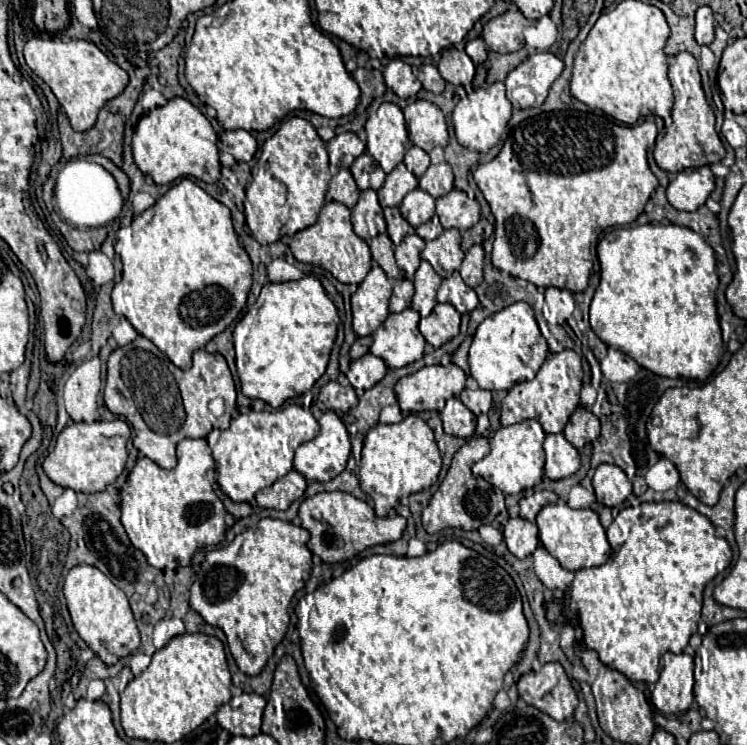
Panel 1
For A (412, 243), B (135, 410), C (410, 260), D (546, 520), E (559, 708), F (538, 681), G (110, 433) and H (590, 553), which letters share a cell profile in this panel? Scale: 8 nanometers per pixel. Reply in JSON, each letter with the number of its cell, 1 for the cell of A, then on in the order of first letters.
{"A":1,"B":2,"C":1,"D":3,"E":4,"F":4,"G":5,"H":3}

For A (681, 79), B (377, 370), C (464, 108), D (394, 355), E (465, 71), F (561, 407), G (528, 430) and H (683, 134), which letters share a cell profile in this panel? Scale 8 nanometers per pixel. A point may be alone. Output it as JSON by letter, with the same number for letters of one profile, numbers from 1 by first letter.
{"A":1,"B":2,"C":3,"D":4,"E":5,"F":6,"G":7,"H":1}

